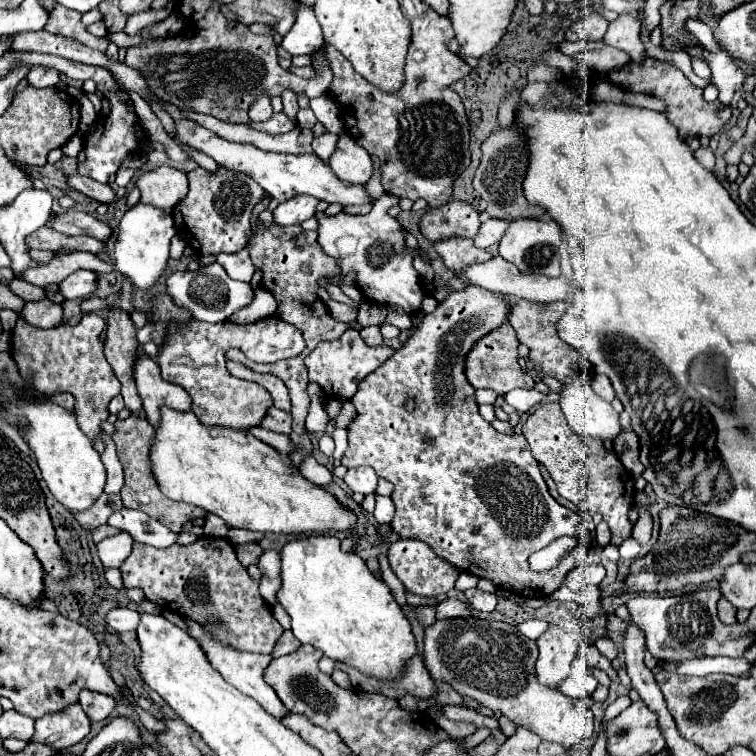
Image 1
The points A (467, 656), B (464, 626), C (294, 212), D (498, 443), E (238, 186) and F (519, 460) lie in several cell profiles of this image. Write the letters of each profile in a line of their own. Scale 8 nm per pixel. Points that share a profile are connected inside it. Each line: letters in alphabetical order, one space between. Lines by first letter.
A B
C
D F
E

